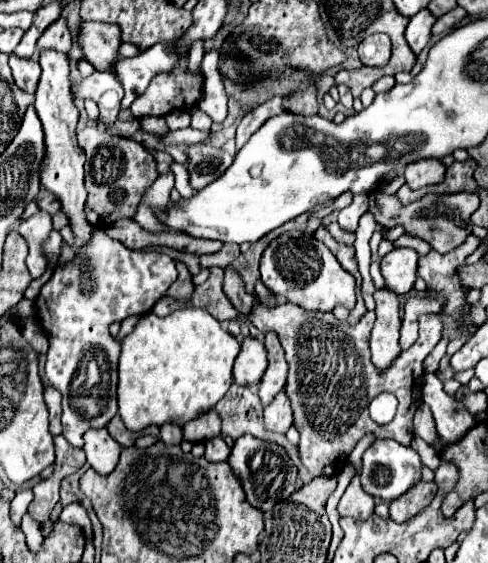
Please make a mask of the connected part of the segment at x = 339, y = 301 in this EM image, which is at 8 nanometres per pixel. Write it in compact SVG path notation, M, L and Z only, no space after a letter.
M287 233L273 239L261 255L259 263L263 285L275 295L283 295L307 311L333 311L337 305L355 307L355 277L341 269L333 253L311 235L293 239Z

